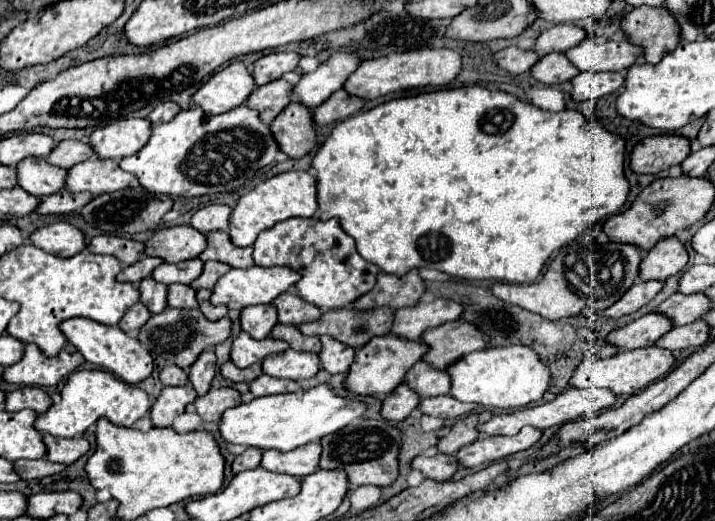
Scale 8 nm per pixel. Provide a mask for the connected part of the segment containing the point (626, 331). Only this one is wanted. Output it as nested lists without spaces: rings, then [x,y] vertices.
[[[645,314],[639,320],[613,330],[607,334],[605,342],[617,350],[635,350],[653,346],[665,332],[671,330],[671,322],[661,314]]]

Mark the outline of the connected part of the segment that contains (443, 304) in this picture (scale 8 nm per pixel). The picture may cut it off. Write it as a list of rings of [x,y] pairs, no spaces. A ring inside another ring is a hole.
[[[437,298],[433,302],[419,302],[413,308],[401,308],[395,312],[395,320],[389,334],[405,340],[419,340],[425,330],[437,328],[445,322],[453,322],[459,316],[461,304],[453,300]]]

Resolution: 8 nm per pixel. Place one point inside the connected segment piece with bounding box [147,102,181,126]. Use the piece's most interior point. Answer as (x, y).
(166, 111)

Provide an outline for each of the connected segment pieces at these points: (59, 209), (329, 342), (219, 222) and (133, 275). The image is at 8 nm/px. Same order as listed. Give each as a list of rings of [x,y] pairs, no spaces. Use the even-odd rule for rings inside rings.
[[[59,190],[59,192],[51,194],[51,196],[41,198],[35,212],[37,214],[69,214],[69,212],[81,210],[89,200],[91,200],[89,192],[71,194],[67,190]]]
[[[321,336],[321,352],[319,352],[319,360],[321,360],[321,368],[325,368],[331,374],[343,374],[349,370],[353,358],[355,358],[355,350],[333,340],[331,336]]]
[[[211,204],[211,206],[197,210],[191,216],[191,226],[203,234],[213,232],[213,230],[227,230],[229,228],[229,216],[231,216],[229,206]]]
[[[145,256],[143,260],[137,260],[135,264],[127,266],[125,270],[121,270],[121,272],[117,274],[117,280],[121,280],[121,282],[131,282],[131,284],[137,286],[137,284],[139,284],[143,278],[147,278],[147,276],[153,272],[153,268],[159,266],[159,264],[163,264],[161,258]]]

